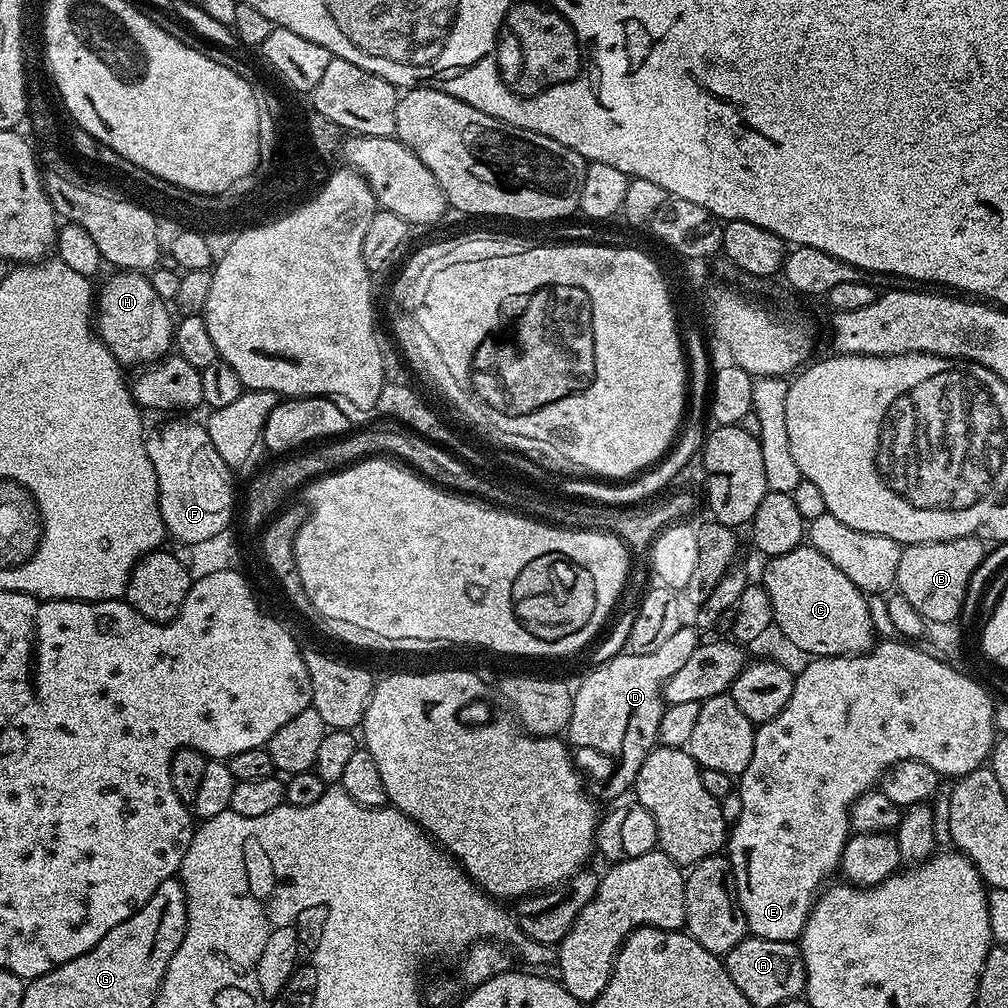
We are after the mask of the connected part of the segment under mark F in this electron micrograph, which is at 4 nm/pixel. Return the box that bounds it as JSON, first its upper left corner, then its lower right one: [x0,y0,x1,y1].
[145,418,234,546]

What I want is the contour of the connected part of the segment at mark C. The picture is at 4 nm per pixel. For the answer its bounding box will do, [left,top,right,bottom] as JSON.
[762,546,874,657]

